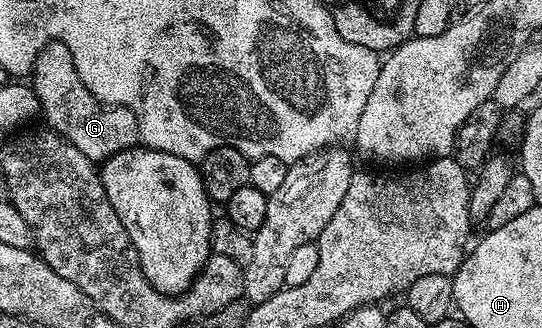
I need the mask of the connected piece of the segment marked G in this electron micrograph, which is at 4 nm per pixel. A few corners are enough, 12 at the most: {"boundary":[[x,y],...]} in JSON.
{"boundary":[[61,40],[37,54],[40,116],[86,158],[140,144],[134,114],[78,78]]}

